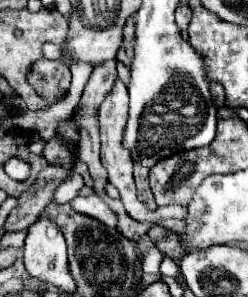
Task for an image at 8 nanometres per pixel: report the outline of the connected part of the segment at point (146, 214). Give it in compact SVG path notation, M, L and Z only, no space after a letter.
M117 77L113 89L109 91L109 95L105 97L105 101L99 107L99 125L101 125L101 163L107 169L109 175L109 183L117 187L121 201L125 205L125 211L135 219L135 221L157 221L157 219L165 219L165 217L177 217L183 219L187 217L187 209L185 207L159 207L157 211L149 211L135 195L135 181L133 181L133 163L129 161L129 151L121 147L121 133L125 127L125 117L127 117L127 107L129 105L129 97L127 97L127 87L125 83Z

